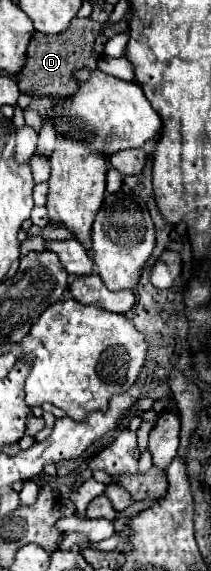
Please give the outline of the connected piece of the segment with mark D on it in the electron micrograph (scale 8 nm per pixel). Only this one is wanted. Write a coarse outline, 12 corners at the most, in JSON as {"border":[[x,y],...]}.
{"border":[[74,18],[50,36],[34,34],[22,92],[72,96],[74,70],[96,70],[104,24]]}

